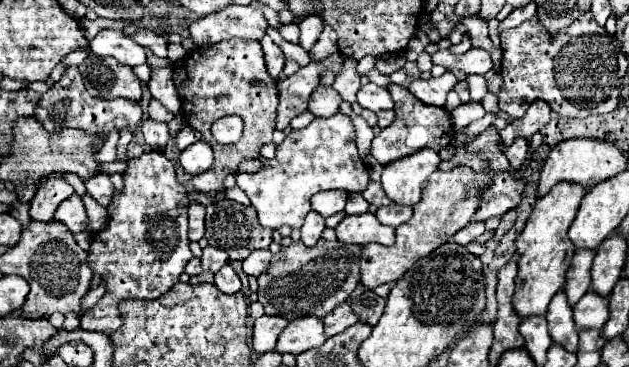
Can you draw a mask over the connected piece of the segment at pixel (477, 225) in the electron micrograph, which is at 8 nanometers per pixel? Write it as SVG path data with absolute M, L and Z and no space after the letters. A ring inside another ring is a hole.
M471 220L471 222L469 222L465 228L461 228L461 230L457 232L457 236L453 236L451 240L457 242L457 244L461 244L461 246L465 246L465 244L473 242L477 236L481 236L483 232L485 232L485 224Z

